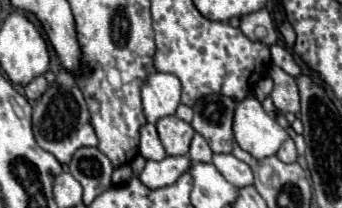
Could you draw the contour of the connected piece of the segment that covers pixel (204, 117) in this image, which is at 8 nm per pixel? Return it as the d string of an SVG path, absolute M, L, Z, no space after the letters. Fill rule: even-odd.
M212 93L194 103L194 119L192 127L200 133L214 153L230 153L234 143L232 137L232 115L234 115L234 99Z

